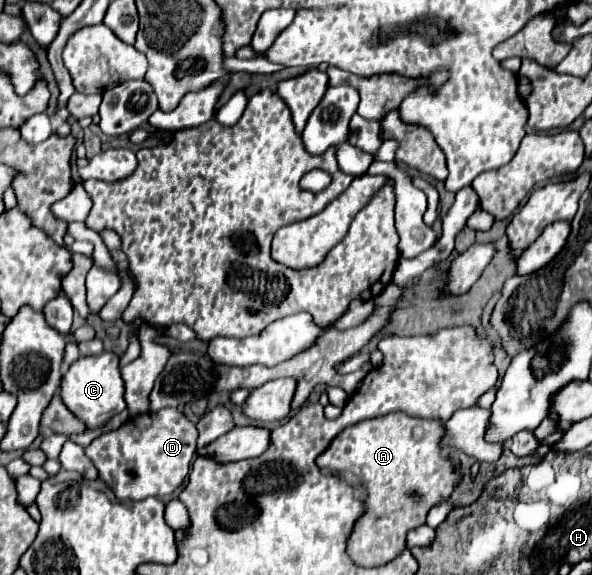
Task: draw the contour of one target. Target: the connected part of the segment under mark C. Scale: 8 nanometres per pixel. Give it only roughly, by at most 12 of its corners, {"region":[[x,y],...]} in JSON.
{"region":[[79,357],[63,375],[67,409],[99,429],[125,411],[119,357]]}

